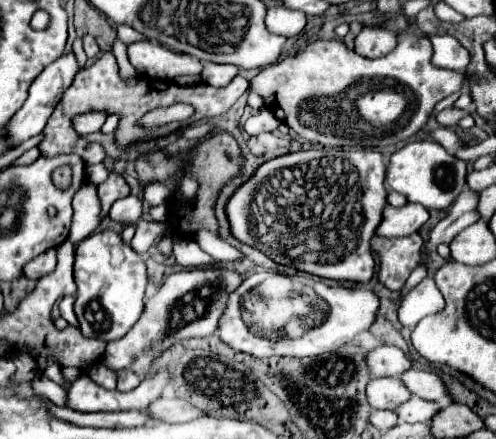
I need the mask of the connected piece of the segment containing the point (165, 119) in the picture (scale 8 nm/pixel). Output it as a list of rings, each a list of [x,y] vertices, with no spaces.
[[[174,104],[168,108],[160,108],[160,110],[150,110],[150,114],[138,120],[138,124],[144,128],[156,128],[156,126],[164,126],[170,122],[186,120],[192,114],[194,114],[194,108],[190,104]]]

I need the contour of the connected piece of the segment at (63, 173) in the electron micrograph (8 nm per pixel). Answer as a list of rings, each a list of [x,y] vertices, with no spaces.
[[[66,166],[56,168],[52,174],[52,180],[58,188],[68,188],[70,186],[70,168],[66,168]]]

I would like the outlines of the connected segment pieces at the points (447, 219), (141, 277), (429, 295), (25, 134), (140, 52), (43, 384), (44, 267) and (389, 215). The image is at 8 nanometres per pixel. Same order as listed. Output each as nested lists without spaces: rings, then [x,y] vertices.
[[[466,188],[456,198],[456,202],[448,208],[448,214],[430,232],[430,242],[424,246],[422,262],[426,262],[426,250],[436,250],[438,244],[450,242],[456,234],[460,234],[464,228],[468,228],[470,224],[474,224],[480,218],[478,196],[480,196],[480,192],[474,192],[474,190]]]
[[[94,232],[76,246],[74,280],[78,286],[74,312],[80,324],[80,332],[86,338],[104,342],[118,340],[140,318],[144,310],[142,296],[148,282],[146,266],[142,256],[136,254],[128,244],[124,244],[116,232]]]
[[[426,276],[420,284],[416,284],[404,296],[404,300],[400,304],[400,310],[398,310],[398,318],[400,318],[402,326],[414,328],[424,316],[436,314],[442,308],[444,308],[444,296],[436,288],[434,278]]]
[[[70,52],[70,54],[62,54],[58,60],[54,60],[50,66],[46,66],[46,68],[40,72],[40,76],[32,82],[32,86],[30,86],[30,90],[28,90],[28,98],[26,98],[24,106],[12,116],[10,124],[6,126],[8,142],[10,142],[12,146],[18,146],[20,142],[24,142],[24,140],[28,140],[28,138],[32,138],[34,134],[40,134],[40,132],[44,130],[46,120],[50,118],[50,114],[52,114],[54,106],[58,104],[58,100],[62,98],[64,90],[72,84],[72,80],[74,80],[74,76],[76,76],[78,70],[80,70],[80,64],[78,64],[74,52]]]
[[[156,42],[130,44],[128,58],[138,74],[152,80],[172,80],[182,74],[200,74],[204,68],[196,58],[176,54]]]
[[[44,374],[34,378],[32,388],[34,388],[34,392],[40,392],[40,394],[48,396],[48,400],[52,400],[56,406],[66,406],[68,404],[68,396],[64,394],[64,390],[56,382],[48,380]]]
[[[48,250],[48,252],[36,256],[34,260],[30,260],[24,266],[22,276],[28,278],[28,280],[40,280],[42,276],[50,274],[54,268],[56,268],[56,252],[54,250]]]
[[[406,202],[402,208],[394,208],[386,204],[382,212],[382,220],[376,228],[376,234],[386,238],[408,236],[412,232],[418,232],[426,220],[428,220],[428,210],[420,204]]]

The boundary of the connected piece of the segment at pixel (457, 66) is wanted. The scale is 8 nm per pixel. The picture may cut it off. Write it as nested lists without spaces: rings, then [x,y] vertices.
[[[432,36],[430,38],[434,46],[434,56],[432,64],[440,68],[450,68],[450,70],[464,70],[470,64],[470,52],[458,44],[456,38],[452,36]]]

